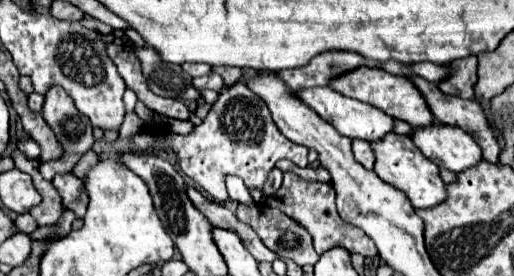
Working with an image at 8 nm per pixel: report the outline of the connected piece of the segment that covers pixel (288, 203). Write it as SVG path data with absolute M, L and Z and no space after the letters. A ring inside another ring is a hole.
M285 172L283 174L283 186L265 204L279 208L281 212L285 212L295 222L299 222L297 214L309 214L309 222L301 222L301 226L311 234L313 246L317 254L325 254L327 250L331 250L335 246L341 246L347 252L357 252L357 254L367 256L367 258L375 258L377 256L375 242L361 228L344 222L341 216L337 214L336 193L329 183L307 182L307 180L303 180L301 176L297 176L293 172ZM331 220L335 220L335 222L331 222Z

